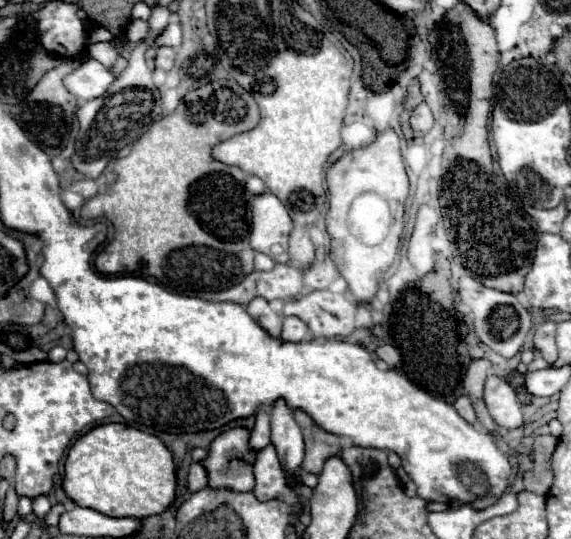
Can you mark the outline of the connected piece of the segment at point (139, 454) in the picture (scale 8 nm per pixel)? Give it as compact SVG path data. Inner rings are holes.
M101 424L71 446L63 490L75 504L107 516L147 518L161 514L175 498L173 454L153 434L127 424Z

